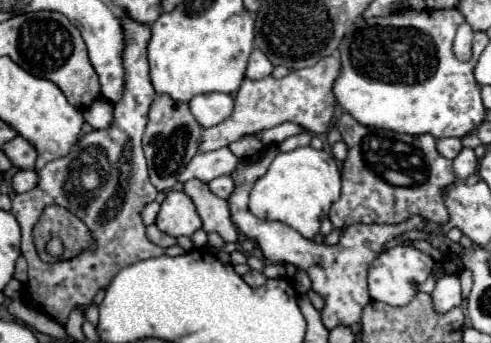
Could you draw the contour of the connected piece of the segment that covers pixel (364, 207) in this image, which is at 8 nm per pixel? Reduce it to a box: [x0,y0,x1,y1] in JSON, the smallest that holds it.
[330,114,458,228]

